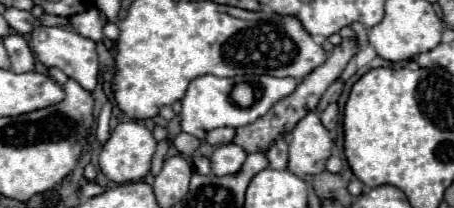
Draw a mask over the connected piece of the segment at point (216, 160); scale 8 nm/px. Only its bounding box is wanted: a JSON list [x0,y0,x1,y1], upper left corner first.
[211,144,247,176]

